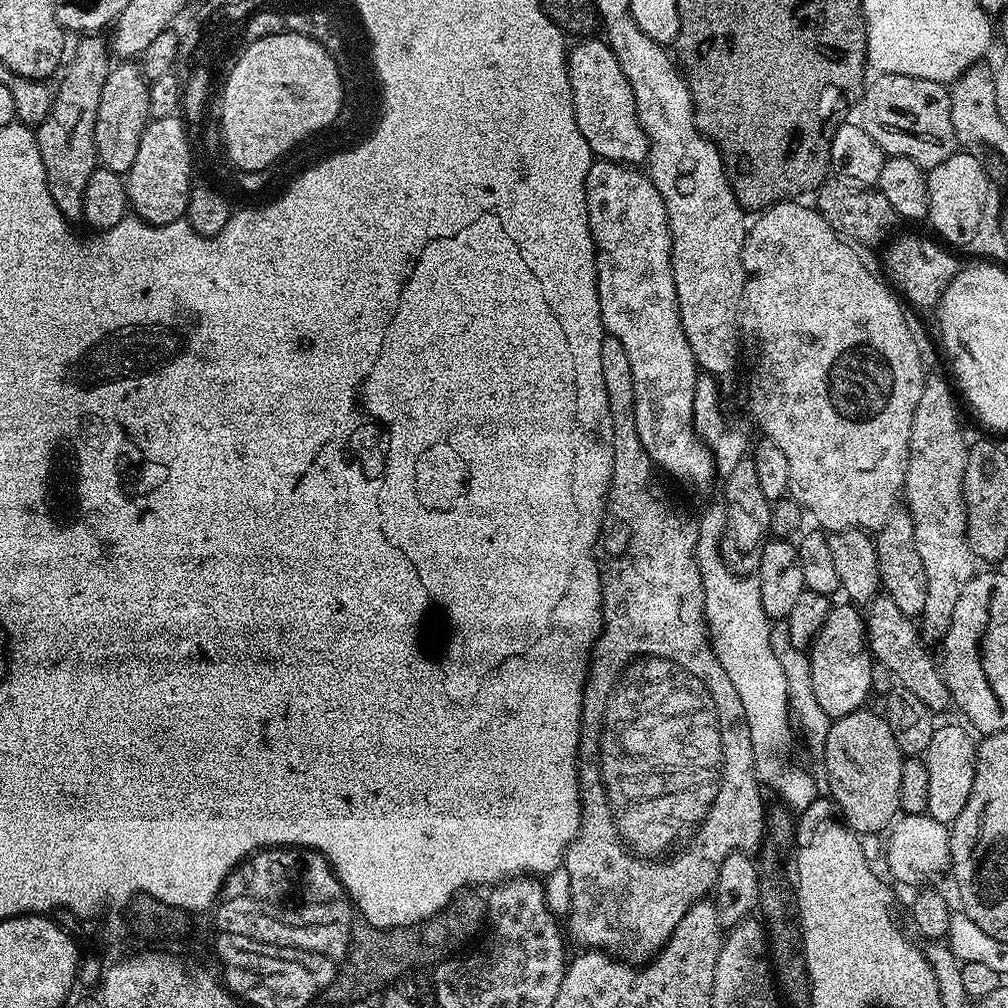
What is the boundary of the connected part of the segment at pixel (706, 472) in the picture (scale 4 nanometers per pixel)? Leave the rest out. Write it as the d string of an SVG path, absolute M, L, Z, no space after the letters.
M596 158L586 174L586 210L592 241L596 244L596 281L604 330L626 346L630 374L634 374L634 422L638 438L642 438L642 446L661 473L669 472L688 488L708 488L718 473L712 449L692 424L698 369L680 325L672 273L672 235L662 194L658 194L654 182L639 167Z

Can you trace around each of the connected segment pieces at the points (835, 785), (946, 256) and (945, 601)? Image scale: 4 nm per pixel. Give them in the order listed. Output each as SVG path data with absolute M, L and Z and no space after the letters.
M865 706L859 708L857 712L835 717L829 726L829 734L822 751L822 758L824 758L822 772L828 777L831 799L838 812L844 815L841 816L843 823L857 834L880 832L885 827L884 832L897 819L900 812L898 786L902 782L902 766L905 757L900 751L898 742L894 742L894 734L887 720L879 711L871 712L870 708Z
M912 232L905 236L893 235L887 241L888 249L884 252L884 268L888 271L887 279L891 287L920 312L928 312L931 308L932 311L939 309L946 286L950 286L962 267L961 261L956 261L943 243L937 242L931 235L928 236L915 236Z
M929 379L922 390L922 398L916 407L914 422L910 430L908 447L908 469L904 475L903 499L908 499L906 511L912 518L914 542L918 546L918 558L922 558L926 570L926 606L918 617L920 635L925 641L943 641L951 624L954 606L961 597L966 584L978 573L978 561L968 541L966 506L964 505L964 475L969 441L964 441L964 428L960 425L960 412L956 400L944 380Z

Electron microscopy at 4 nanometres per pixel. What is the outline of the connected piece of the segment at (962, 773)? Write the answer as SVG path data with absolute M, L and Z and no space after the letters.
M960 724L933 727L930 746L922 757L930 777L930 783L927 785L929 788L926 801L927 814L930 818L937 819L938 822L947 826L951 826L958 818L958 814L962 814L970 798L970 790L974 790L978 740L967 727L965 728Z

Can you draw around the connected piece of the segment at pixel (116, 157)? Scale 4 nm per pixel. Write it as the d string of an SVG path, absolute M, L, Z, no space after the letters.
M120 62L109 71L102 86L102 102L98 102L98 118L94 122L94 146L97 161L103 167L126 174L134 166L138 142L142 142L144 127L150 119L150 84L140 73L136 62Z

